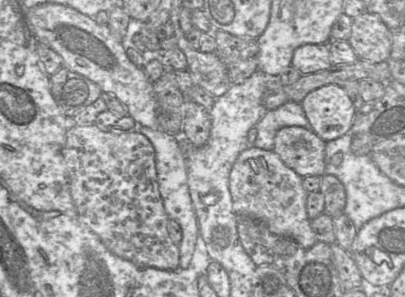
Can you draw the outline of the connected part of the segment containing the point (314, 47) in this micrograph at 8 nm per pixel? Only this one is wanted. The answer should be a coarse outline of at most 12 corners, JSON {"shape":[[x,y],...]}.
{"shape":[[327,43],[295,49],[291,66],[303,75],[330,69]]}

